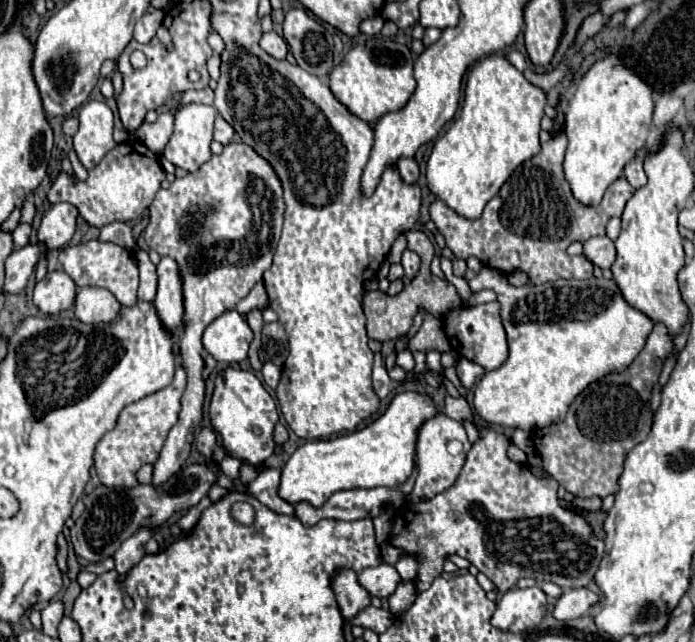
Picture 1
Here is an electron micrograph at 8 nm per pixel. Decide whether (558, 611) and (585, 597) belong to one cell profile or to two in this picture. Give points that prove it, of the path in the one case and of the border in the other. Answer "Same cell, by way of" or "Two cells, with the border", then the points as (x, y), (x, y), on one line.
Same cell, by way of (569, 598)

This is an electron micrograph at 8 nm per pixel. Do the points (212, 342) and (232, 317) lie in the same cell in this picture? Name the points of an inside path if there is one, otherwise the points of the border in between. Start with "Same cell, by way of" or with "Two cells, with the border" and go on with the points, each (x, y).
Same cell, by way of (218, 342)

